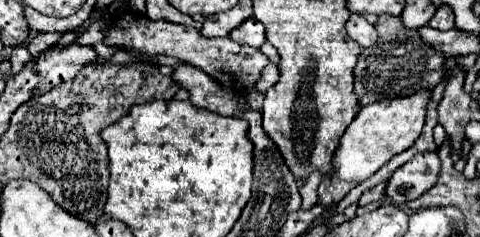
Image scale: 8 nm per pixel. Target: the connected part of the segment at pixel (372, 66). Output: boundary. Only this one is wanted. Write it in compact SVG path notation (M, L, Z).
M379 16L379 20L375 22L375 30L379 32L379 40L359 54L353 72L359 106L367 106L385 98L413 96L421 88L433 90L441 82L441 78L445 76L445 56L439 54L439 50L431 50L431 46L423 44L415 30L403 26L401 18Z

